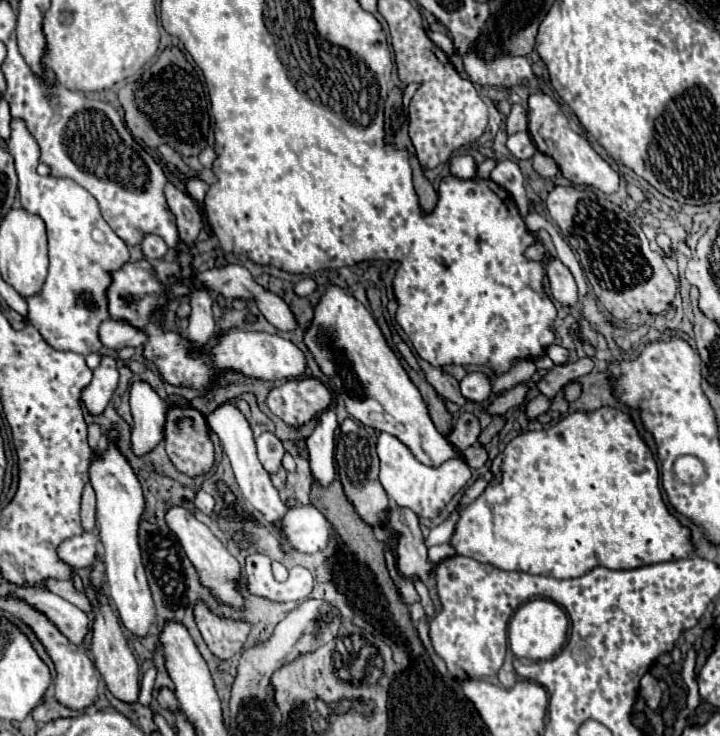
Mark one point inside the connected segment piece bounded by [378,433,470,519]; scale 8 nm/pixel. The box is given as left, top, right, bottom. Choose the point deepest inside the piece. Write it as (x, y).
(427, 491)

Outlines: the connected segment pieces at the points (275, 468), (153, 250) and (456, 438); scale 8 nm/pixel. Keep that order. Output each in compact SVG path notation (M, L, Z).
M262 433L256 439L258 459L270 475L276 475L282 469L282 457L286 453L284 443L274 433Z
M144 235L142 237L142 243L140 243L140 249L144 253L144 257L148 259L160 259L164 253L166 253L166 243L162 237L156 237L156 235Z
M462 413L454 425L454 431L448 435L448 441L462 453L478 439L478 435L480 435L478 419L472 413Z

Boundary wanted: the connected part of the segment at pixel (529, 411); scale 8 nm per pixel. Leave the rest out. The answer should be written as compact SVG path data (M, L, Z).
M536 395L536 397L532 397L530 401L526 401L526 405L524 405L524 413L526 413L526 417L528 417L528 421L534 421L538 415L542 415L542 413L546 413L548 411L548 407L546 407L546 397L544 395Z

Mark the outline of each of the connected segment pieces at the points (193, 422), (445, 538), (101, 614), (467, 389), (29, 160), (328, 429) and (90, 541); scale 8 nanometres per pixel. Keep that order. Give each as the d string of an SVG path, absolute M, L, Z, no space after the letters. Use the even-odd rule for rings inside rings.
M170 407L164 425L164 445L174 467L190 477L206 475L214 467L214 443L210 439L210 427L206 417L194 407Z
M456 509L438 525L438 527L434 527L432 531L430 531L430 535L426 537L426 545L438 545L438 543L448 543L450 539L452 539L452 533L454 533L454 529L456 529L456 517L460 517L458 513L456 513Z
M102 595L100 597L102 601L102 607L100 611L96 611L96 617L94 617L94 625L92 625L92 655L94 655L94 665L98 669L98 673L102 675L106 687L110 689L110 693L128 703L128 705L134 705L136 699L138 699L138 663L126 643L126 637L118 625L118 619L116 615L112 613L110 605L108 605L108 599Z
M468 373L460 381L460 389L462 389L462 395L472 403L482 403L492 393L492 381L484 373Z
M12 117L10 121L10 139L6 141L6 147L16 163L22 207L40 215L48 231L48 277L40 293L26 297L26 319L54 349L84 355L98 353L102 357L100 365L94 369L92 383L82 393L82 401L86 403L88 411L98 415L114 395L118 385L118 365L116 359L104 353L104 345L100 345L100 335L96 329L108 319L108 285L112 283L112 273L128 261L128 247L104 221L96 199L84 187L76 185L72 179L40 177L36 173L40 163L40 147L20 117Z
M328 409L320 415L318 427L314 433L306 439L308 447L308 463L310 463L310 475L314 483L320 487L328 487L334 477L334 433L336 433L336 413L334 409Z
M88 531L66 539L58 547L58 557L74 569L90 569L96 563L96 555L98 555L98 539L94 533Z

